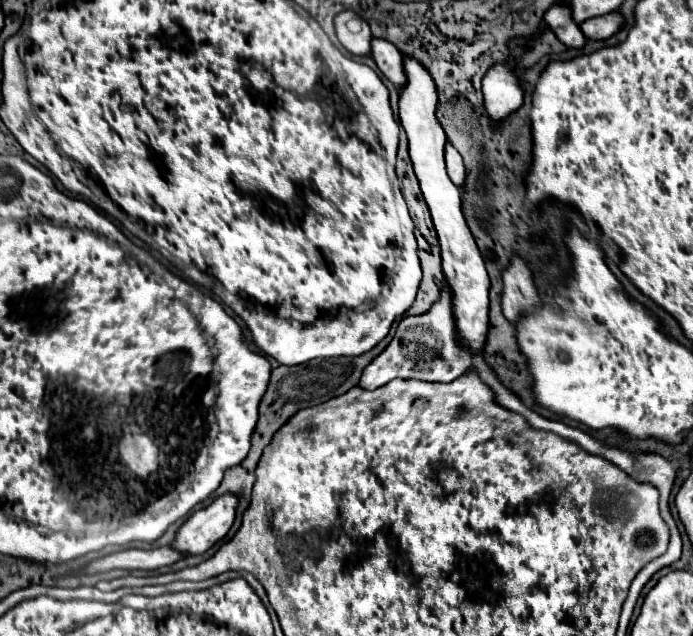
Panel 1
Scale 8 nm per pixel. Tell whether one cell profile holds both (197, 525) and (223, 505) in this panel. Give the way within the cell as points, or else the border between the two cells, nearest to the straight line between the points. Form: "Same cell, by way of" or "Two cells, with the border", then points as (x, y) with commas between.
Same cell, by way of (209, 514)

